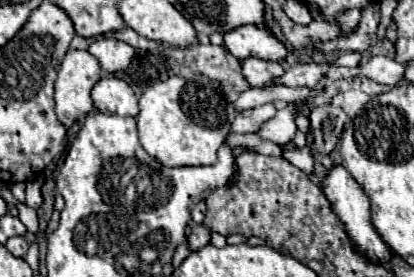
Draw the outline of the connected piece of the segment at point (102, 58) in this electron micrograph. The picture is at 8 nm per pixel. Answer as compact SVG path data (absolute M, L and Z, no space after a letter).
M96 37L96 39L98 41L94 41L88 47L88 51L100 61L106 73L116 73L130 65L134 57L134 49L128 43L118 41L114 37Z

